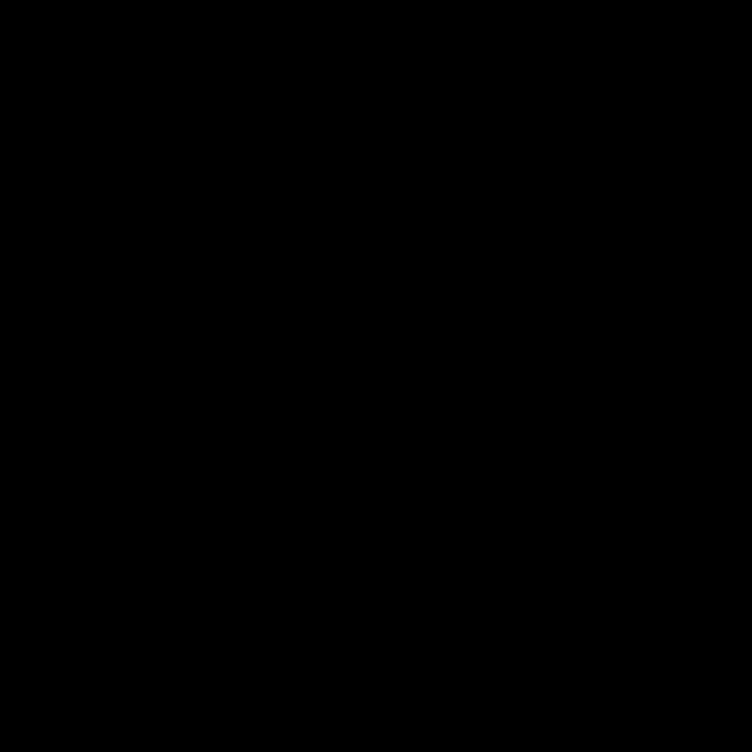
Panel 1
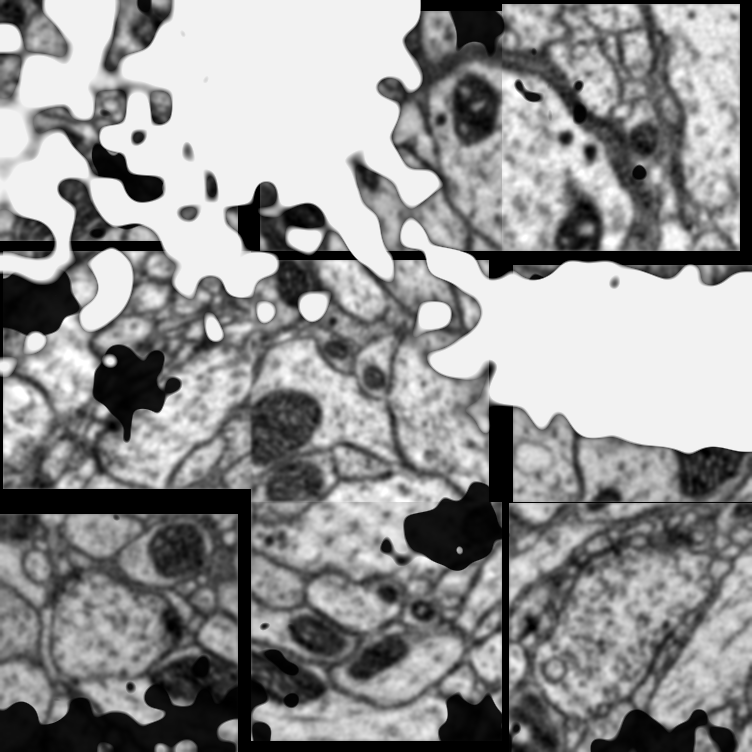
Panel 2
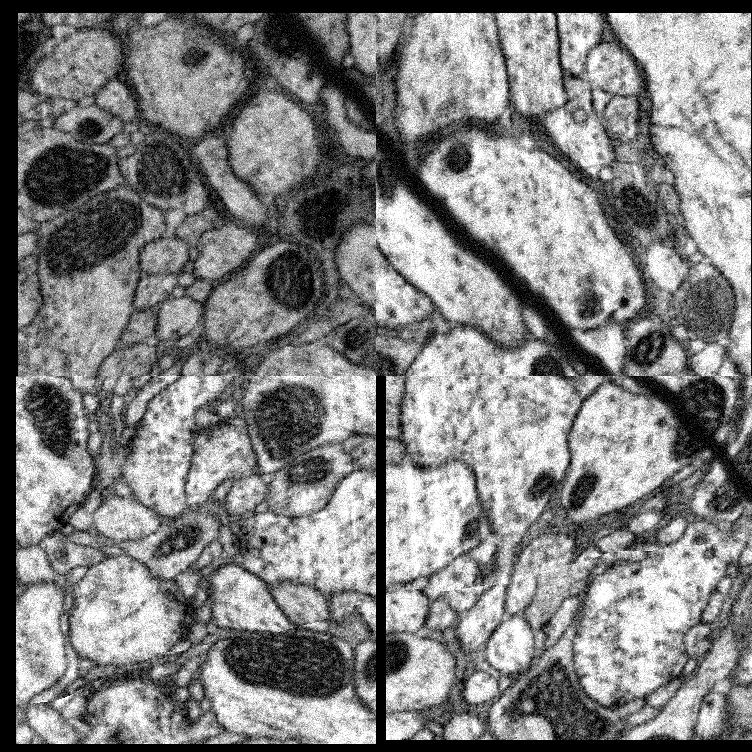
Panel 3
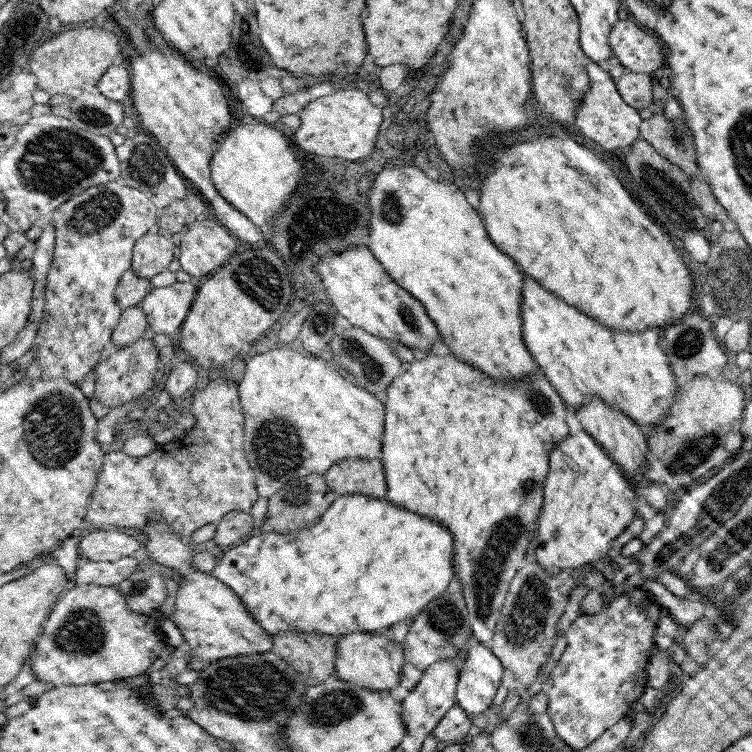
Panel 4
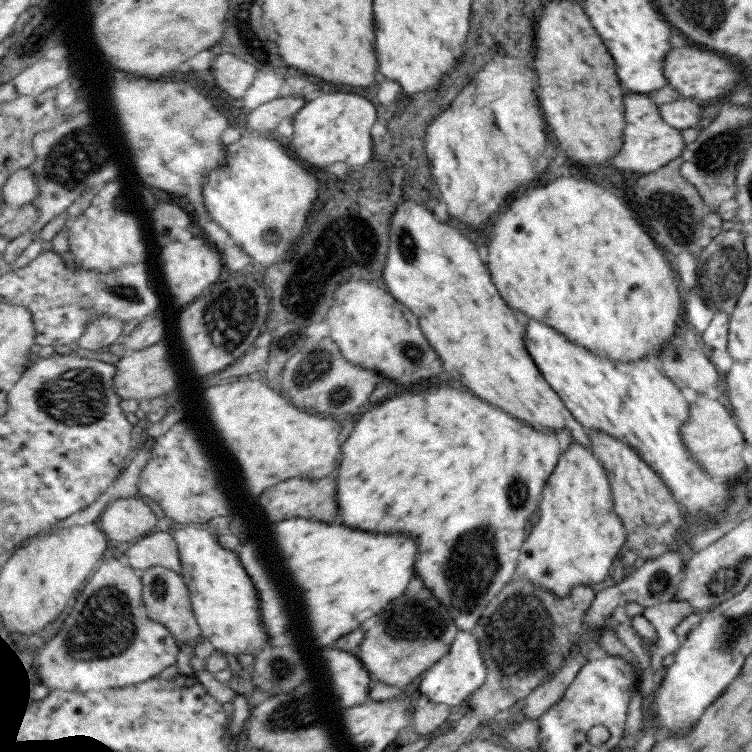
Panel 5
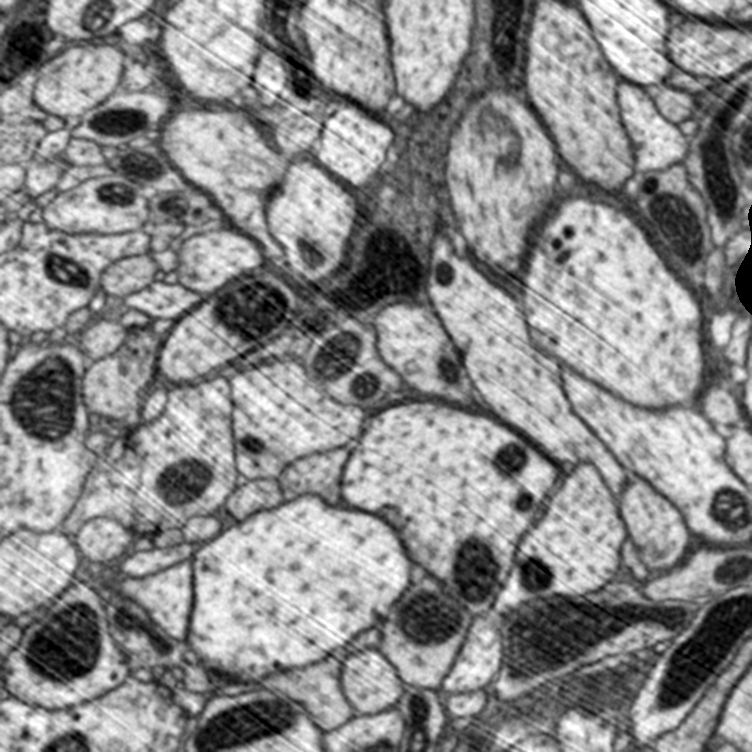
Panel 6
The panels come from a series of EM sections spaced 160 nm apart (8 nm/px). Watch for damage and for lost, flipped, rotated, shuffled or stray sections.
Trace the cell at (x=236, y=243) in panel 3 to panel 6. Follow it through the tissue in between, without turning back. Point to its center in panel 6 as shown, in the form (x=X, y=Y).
(x=214, y=258)

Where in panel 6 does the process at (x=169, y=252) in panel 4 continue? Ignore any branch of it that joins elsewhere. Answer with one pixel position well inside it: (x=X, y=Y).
(x=131, y=275)

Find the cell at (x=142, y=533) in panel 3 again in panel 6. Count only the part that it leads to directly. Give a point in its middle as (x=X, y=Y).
(x=102, y=540)

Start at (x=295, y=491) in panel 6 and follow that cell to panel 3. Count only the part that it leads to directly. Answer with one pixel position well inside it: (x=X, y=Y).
(x=370, y=452)

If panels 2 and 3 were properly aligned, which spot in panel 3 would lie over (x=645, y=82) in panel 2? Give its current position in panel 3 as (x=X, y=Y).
(x=630, y=139)

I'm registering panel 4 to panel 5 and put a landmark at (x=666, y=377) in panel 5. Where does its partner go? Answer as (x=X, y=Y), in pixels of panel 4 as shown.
(x=676, y=378)

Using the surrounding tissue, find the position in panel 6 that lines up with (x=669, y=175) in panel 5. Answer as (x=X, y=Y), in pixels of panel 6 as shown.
(x=663, y=172)

